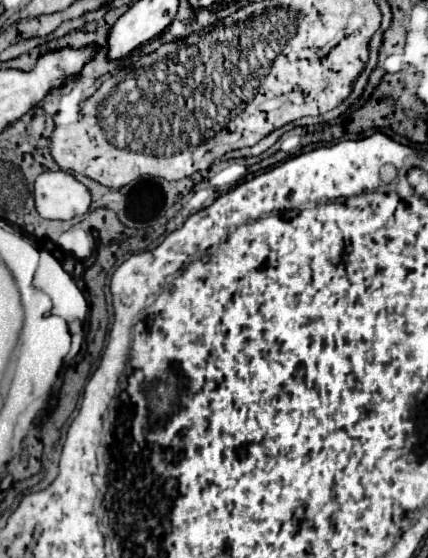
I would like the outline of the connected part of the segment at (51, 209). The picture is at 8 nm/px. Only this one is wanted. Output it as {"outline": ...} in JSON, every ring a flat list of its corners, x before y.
{"outline":[[65,171,41,173,35,179,35,207,43,219,69,221,87,213,91,195]]}

